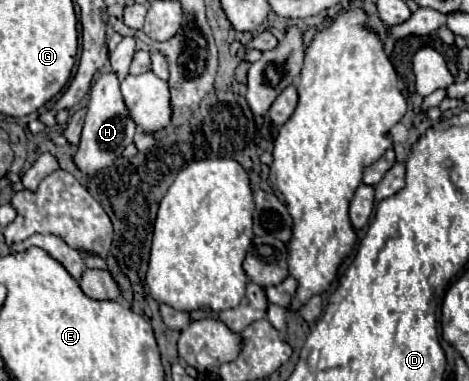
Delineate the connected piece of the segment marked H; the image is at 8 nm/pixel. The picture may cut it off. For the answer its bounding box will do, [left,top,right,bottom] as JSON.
[73,71,137,177]

